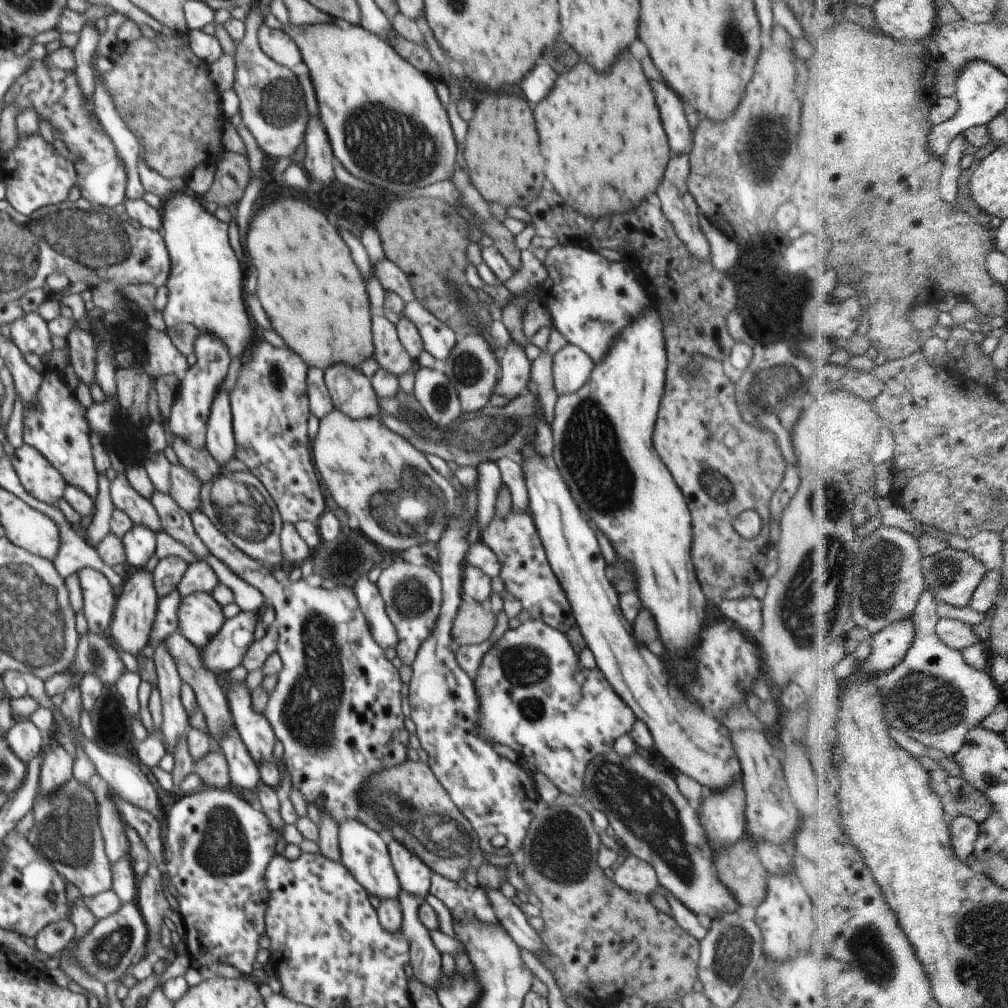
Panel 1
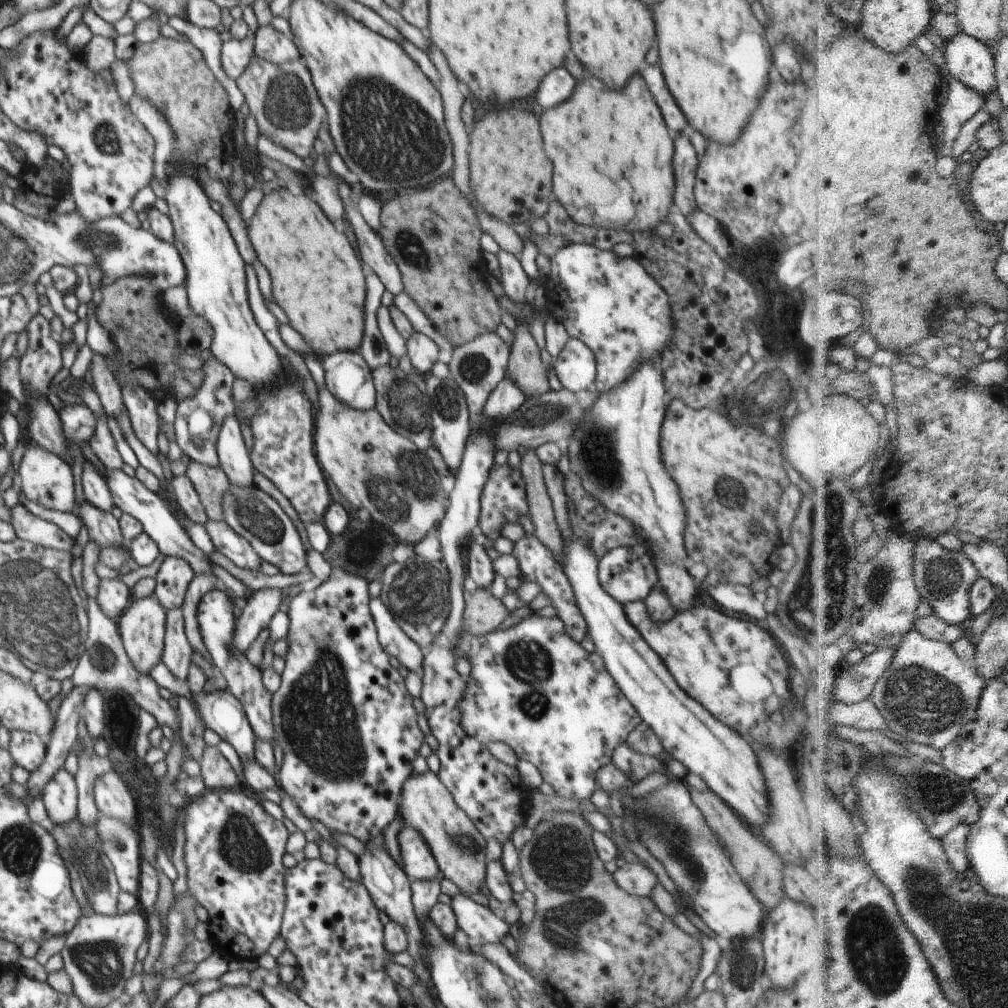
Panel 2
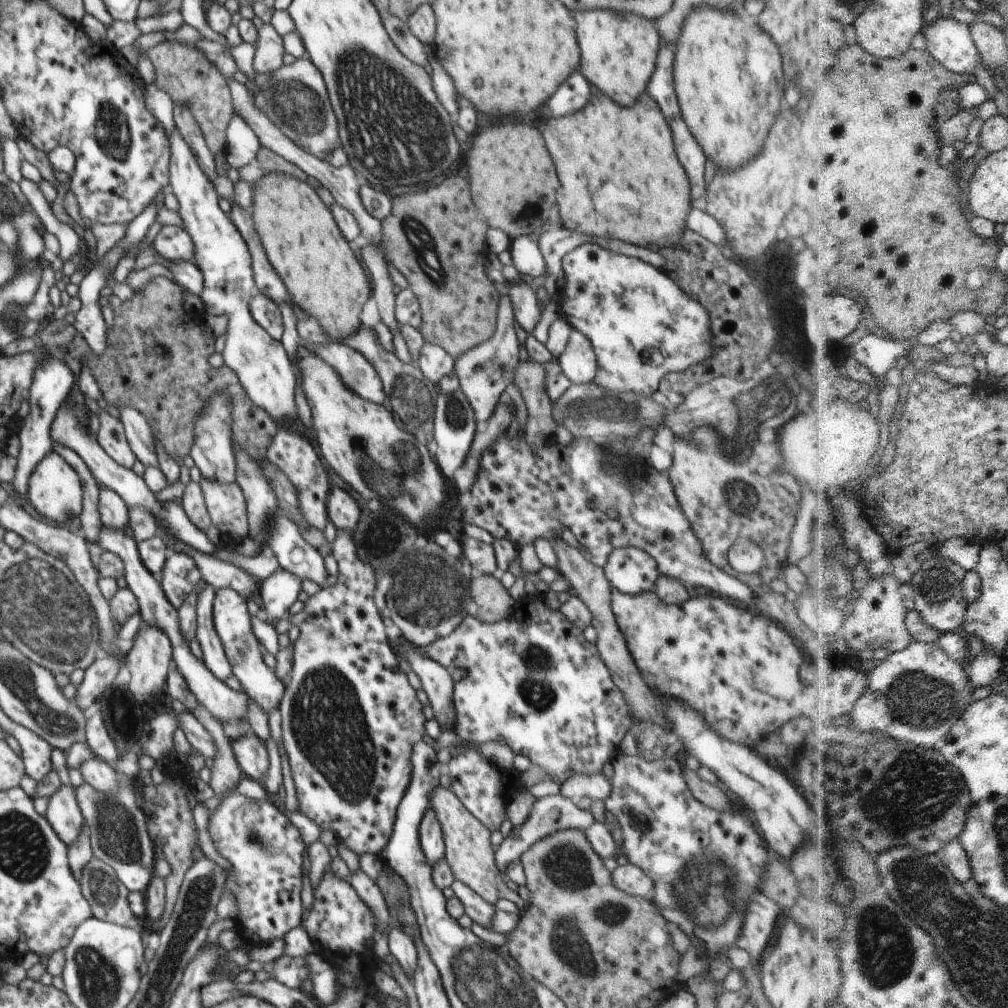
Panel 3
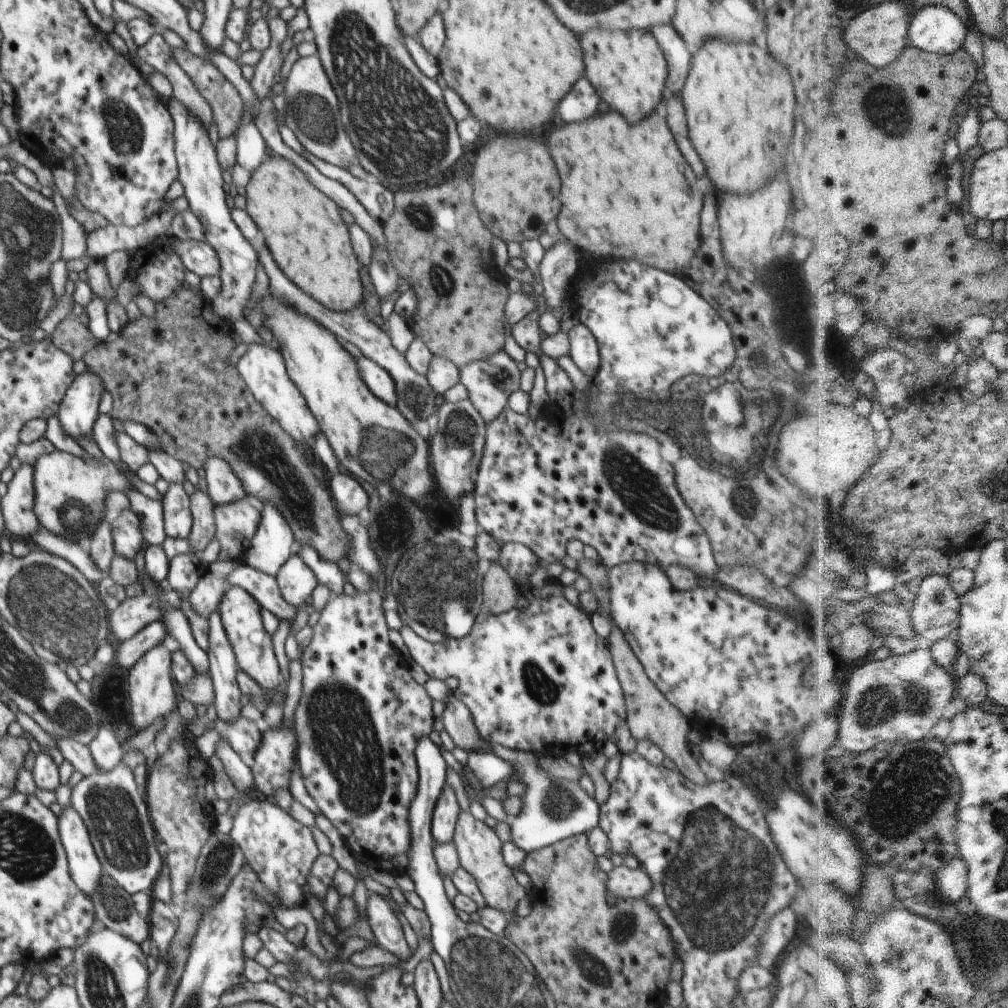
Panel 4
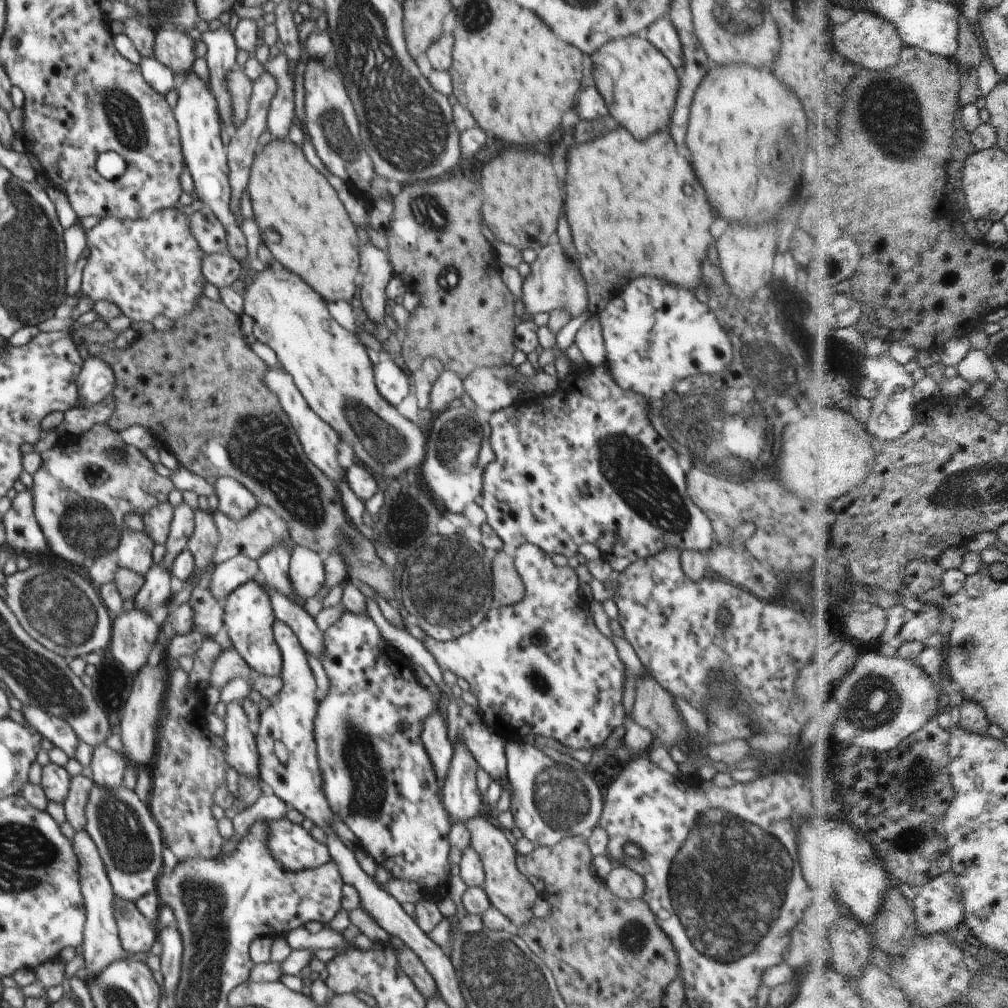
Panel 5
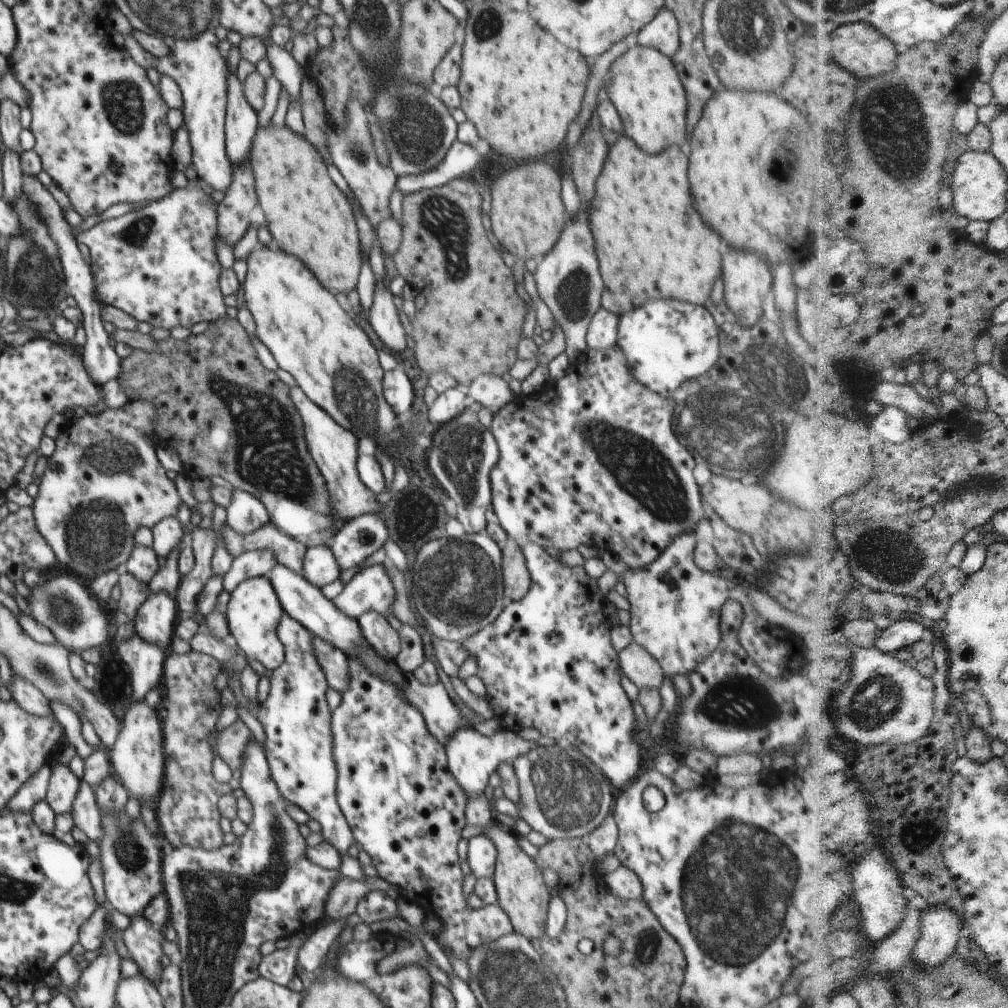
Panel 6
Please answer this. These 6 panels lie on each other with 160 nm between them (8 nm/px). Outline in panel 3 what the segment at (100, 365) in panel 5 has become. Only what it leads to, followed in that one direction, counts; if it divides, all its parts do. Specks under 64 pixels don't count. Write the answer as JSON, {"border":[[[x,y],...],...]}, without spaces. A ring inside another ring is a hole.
{"border":[[[78,384],[73,385],[71,393],[67,399],[63,402],[63,405],[58,409],[54,422],[51,424],[51,437],[54,445],[60,445],[68,447],[82,457],[82,460],[86,463],[86,466],[91,470],[91,473],[95,476],[98,484],[104,486],[104,488],[117,492],[130,507],[144,507],[147,508],[156,518],[159,524],[159,529],[162,529],[169,537],[172,537],[167,529],[161,524],[159,520],[158,511],[162,504],[155,497],[155,494],[148,488],[148,485],[144,482],[144,479],[134,473],[132,469],[128,470],[123,466],[120,466],[115,460],[112,460],[106,451],[100,446],[97,439],[97,433],[90,431],[88,427],[89,417],[88,408],[90,404],[89,399],[80,391]]]}

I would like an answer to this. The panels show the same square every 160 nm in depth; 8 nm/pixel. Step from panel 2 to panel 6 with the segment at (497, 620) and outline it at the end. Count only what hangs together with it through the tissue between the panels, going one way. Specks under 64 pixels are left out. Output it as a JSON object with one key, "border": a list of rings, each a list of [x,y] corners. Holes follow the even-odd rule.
{"border":[[[514,540],[502,547],[503,594],[507,601],[517,601],[526,596],[531,585],[522,547]]]}

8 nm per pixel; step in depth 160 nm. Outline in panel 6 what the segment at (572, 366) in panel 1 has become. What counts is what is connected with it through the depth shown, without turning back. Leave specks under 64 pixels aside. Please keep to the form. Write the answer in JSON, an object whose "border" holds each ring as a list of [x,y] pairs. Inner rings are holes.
{"border":[[[604,308],[592,317],[587,328],[587,346],[596,350],[606,350],[617,344],[620,316]]]}

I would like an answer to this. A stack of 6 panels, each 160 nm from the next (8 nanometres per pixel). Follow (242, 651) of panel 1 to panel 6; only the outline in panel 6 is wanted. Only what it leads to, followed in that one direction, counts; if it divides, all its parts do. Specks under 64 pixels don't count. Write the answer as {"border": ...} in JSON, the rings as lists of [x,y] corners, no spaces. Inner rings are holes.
{"border":[[[328,545],[307,547],[302,576],[310,584],[319,589],[326,587],[339,578],[341,571],[331,547]]]}

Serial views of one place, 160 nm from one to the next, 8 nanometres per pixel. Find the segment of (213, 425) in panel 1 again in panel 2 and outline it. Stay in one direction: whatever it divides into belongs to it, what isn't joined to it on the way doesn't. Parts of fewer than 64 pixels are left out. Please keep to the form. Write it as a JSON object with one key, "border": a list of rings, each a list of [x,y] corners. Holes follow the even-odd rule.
{"border":[[[235,415],[224,419],[217,438],[217,453],[220,467],[234,486],[254,487],[255,468],[252,464],[249,451],[244,445],[240,423]]]}

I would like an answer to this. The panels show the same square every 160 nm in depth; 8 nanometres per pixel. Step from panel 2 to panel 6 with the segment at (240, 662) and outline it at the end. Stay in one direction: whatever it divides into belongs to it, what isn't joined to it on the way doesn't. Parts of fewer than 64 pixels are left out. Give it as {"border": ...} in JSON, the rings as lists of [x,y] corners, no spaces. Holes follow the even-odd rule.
{"border":[[[252,577],[241,582],[227,602],[226,618],[229,632],[237,640],[238,646],[244,650],[250,660],[258,660],[267,670],[278,668],[285,657],[285,648],[277,635],[277,626],[283,611],[280,600],[267,577]]]}

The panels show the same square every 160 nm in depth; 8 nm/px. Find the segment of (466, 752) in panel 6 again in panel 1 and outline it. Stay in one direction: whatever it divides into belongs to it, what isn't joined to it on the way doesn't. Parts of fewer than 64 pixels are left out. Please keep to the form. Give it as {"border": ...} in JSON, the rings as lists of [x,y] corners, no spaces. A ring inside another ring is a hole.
{"border":[[[387,838],[387,849],[398,875],[401,892],[426,897],[431,887],[432,869],[394,838]]]}

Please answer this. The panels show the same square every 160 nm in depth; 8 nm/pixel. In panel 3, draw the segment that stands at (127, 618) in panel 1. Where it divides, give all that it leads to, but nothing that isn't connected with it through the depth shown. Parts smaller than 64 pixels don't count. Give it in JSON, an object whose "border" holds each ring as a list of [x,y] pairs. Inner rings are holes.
{"border":[[[148,627],[148,629],[136,636],[127,645],[125,663],[130,671],[129,689],[132,696],[140,703],[147,703],[157,694],[163,694],[166,684],[167,674],[173,660],[173,650],[170,639],[158,627]]]}

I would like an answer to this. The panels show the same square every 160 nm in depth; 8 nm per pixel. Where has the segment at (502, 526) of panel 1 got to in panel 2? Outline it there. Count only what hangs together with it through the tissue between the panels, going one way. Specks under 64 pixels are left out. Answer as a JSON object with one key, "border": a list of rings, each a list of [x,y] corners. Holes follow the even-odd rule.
{"border":[[[527,535],[518,542],[510,542],[507,551],[514,555],[519,562],[519,569],[522,571],[520,579],[524,582],[530,580],[537,582],[542,587],[542,591],[550,596],[552,605],[558,612],[557,617],[562,620],[566,632],[576,642],[581,643],[584,636],[587,634],[587,622],[579,609],[576,602],[572,585],[564,572],[562,564],[557,561],[557,558],[540,542],[534,535]]]}

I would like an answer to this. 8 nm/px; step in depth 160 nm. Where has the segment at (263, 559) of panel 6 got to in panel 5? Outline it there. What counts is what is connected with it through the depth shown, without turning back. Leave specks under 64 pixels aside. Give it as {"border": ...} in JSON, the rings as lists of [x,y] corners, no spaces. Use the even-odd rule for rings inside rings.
{"border":[[[246,555],[233,556],[215,566],[211,577],[211,593],[224,604],[228,595],[245,582],[252,581],[258,570],[257,559]]]}

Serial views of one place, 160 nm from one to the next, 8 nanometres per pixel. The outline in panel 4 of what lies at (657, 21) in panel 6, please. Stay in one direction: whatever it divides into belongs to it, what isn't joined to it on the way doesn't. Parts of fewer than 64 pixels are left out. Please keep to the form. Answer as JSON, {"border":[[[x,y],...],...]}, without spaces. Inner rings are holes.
{"border":[[[672,23],[651,26],[650,31],[664,53],[668,76],[663,96],[672,96],[682,90],[689,70],[693,54],[688,50],[684,39],[676,32]]]}

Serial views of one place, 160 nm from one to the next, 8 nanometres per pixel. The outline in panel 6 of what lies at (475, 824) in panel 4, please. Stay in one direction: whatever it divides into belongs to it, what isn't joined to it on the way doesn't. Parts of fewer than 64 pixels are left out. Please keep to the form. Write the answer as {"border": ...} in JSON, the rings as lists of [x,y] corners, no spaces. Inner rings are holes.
{"border":[[[493,821],[482,834],[490,838],[497,848],[497,861],[492,878],[495,880],[498,904],[509,916],[516,933],[530,941],[541,939],[546,935],[546,916],[548,916],[548,902],[551,898],[550,888],[544,883],[542,869],[520,848],[518,836],[504,832],[499,828],[498,822]]]}

